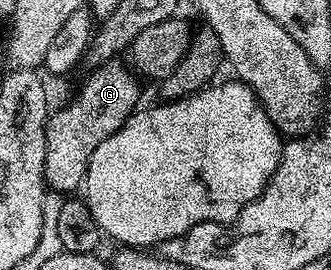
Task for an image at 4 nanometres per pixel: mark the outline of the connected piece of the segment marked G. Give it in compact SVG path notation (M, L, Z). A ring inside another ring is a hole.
M109 63L91 70L84 86L76 93L69 105L53 112L45 125L46 163L44 164L44 183L49 190L63 195L72 193L84 184L88 170L88 160L101 143L106 143L114 131L125 125L128 118L137 112L140 101L140 85L137 74L130 71L127 64ZM137 104L137 105L136 105Z

